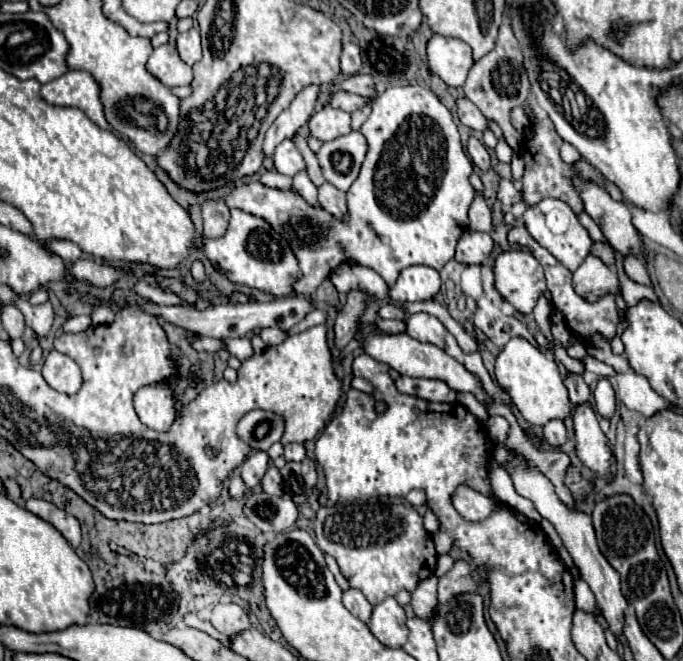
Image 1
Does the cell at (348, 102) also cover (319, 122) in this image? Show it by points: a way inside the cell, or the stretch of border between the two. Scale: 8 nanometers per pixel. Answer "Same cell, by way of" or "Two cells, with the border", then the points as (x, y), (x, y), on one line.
Two cells, with the border (329, 104), (333, 108), (344, 110), (345, 112), (348, 112), (351, 115)

